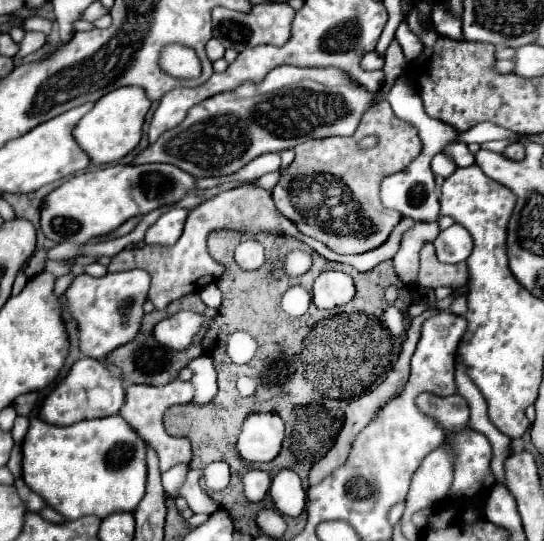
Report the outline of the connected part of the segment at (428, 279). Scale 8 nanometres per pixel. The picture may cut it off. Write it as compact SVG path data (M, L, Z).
M425 242L421 248L421 267L419 286L439 288L439 286L463 286L467 282L467 264L441 264L437 260L435 248L431 242Z

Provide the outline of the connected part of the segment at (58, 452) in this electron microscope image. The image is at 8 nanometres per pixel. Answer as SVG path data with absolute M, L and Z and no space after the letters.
M119 414L71 426L53 426L35 416L21 452L23 482L65 520L89 514L107 518L113 512L133 512L145 494L145 442Z

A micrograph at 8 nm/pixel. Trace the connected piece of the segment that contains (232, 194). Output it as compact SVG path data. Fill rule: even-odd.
M241 184L237 188L231 188L231 190L225 190L225 192L219 192L217 196L213 196L211 200L205 200L203 204L199 204L187 218L185 222L185 230L183 230L183 236L177 240L175 246L143 246L143 248L125 248L123 252L119 252L117 256L111 258L111 264L107 266L109 272L121 272L121 270L133 270L133 268L141 268L141 270L147 270L149 276L151 276L151 288L149 288L149 300L155 304L157 310L165 310L165 306L169 306L173 300L189 294L189 292L195 292L199 290L201 286L205 286L207 282L213 282L221 276L223 272L223 266L217 264L209 252L207 252L207 236L213 232L213 230L237 230L237 232L257 234L257 233L270 233L274 235L290 236L291 238L297 238L301 242L305 242L307 246L311 246L317 254L321 254L323 258L327 260L335 260L335 262L343 262L343 264L351 264L353 268L357 268L359 272L367 272L371 270L373 266L377 266L379 262L383 260L391 260L397 250L399 250L399 244L401 244L401 238L407 230L413 228L413 220L411 218L403 218L397 228L391 232L391 238L375 248L375 250L369 250L365 254L357 254L357 256L341 256L333 250L329 250L323 242L311 238L311 236L305 236L301 234L295 224L279 214L279 210L275 208L273 204L273 198L271 198L271 190L265 190L257 184Z

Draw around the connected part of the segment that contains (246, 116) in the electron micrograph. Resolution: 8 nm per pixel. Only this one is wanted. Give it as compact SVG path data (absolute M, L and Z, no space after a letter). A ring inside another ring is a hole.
M277 66L263 82L243 82L233 92L199 102L179 126L163 132L157 142L139 152L133 164L167 162L197 178L229 176L257 156L283 152L299 146L299 142L351 136L363 114L375 104L375 98L375 92L359 86L339 68Z

